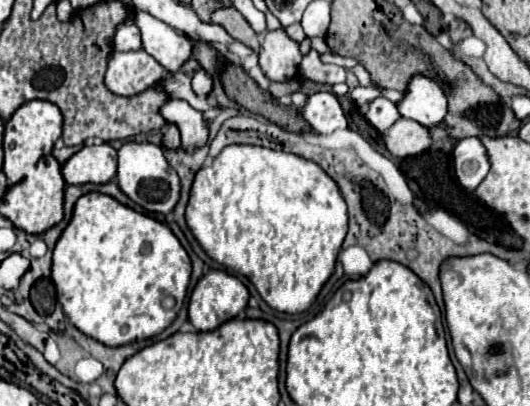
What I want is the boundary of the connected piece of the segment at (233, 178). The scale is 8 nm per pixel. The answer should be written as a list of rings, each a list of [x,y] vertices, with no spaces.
[[[227,145],[209,167],[195,175],[187,205],[187,225],[203,251],[217,263],[245,275],[261,299],[283,313],[303,313],[335,271],[337,253],[347,235],[347,205],[337,183],[313,161],[295,153],[255,145]]]

